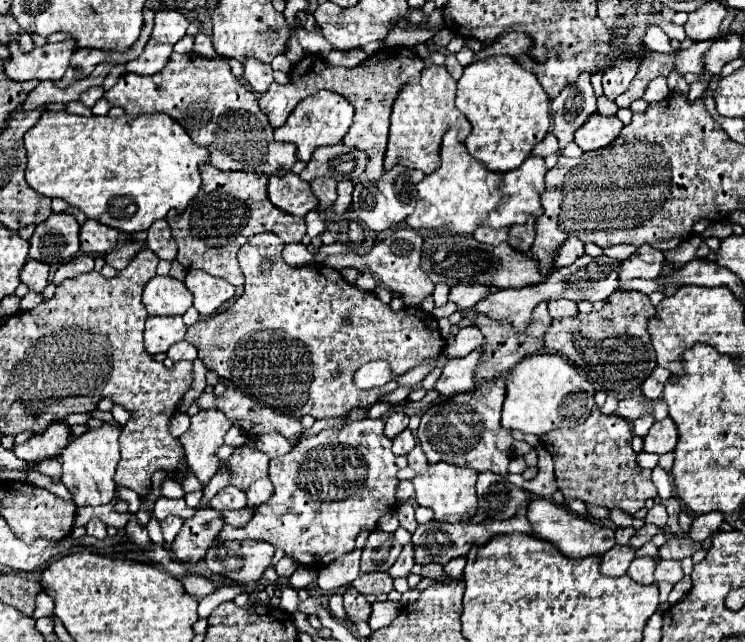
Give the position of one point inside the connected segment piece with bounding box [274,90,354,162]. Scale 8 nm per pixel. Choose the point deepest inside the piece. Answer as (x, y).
(323, 118)

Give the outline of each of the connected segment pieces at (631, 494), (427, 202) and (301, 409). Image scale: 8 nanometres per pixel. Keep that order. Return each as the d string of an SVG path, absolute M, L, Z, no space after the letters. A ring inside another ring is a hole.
M598 408L592 410L590 418L568 430L550 430L540 436L542 446L552 454L556 466L558 490L564 494L564 502L582 500L588 506L604 506L608 510L622 510L636 514L644 508L648 498L656 498L658 490L650 480L650 470L644 470L636 462L636 452L630 446L632 424L620 416L606 416Z
M448 130L442 138L442 164L418 184L418 198L414 212L404 220L414 230L444 228L456 234L472 234L478 226L502 228L524 224L528 216L542 216L540 192L544 190L546 166L542 158L528 156L524 164L510 172L490 172L482 162L466 152L464 142Z
M264 232L252 236L238 252L238 260L246 276L244 294L228 310L212 316L210 320L198 320L186 332L186 342L198 348L198 358L206 364L206 368L214 370L220 378L234 382L240 392L292 418L302 418L306 414L314 418L344 416L350 408L372 406L382 394L396 390L396 380L372 390L354 388L352 376L362 364L370 360L384 360L390 364L392 374L400 376L442 354L446 342L440 336L432 314L412 306L394 312L388 304L382 304L374 292L356 288L346 282L338 270L324 264L308 264L302 268L288 266L280 256L282 248L284 242L276 234ZM264 258L274 260L274 266L268 272L260 270L260 262ZM338 366L342 366L342 372L340 376L334 376L332 372Z

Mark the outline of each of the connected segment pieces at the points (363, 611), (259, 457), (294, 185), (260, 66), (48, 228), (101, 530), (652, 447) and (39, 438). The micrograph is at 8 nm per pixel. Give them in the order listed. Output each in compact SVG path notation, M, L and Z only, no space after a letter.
M348 588L344 592L344 608L346 608L346 614L352 622L360 622L360 620L370 618L370 604L368 604L366 596L360 594L356 588Z
M240 446L228 462L220 462L220 464L226 464L226 466L232 470L232 484L234 484L236 488L240 488L240 490L246 490L254 480L268 476L268 460L270 460L270 458L268 458L266 454L262 454L260 450L250 448L250 446Z
M288 172L284 176L268 176L268 198L274 206L294 216L304 216L318 206L310 184L300 180L298 174Z
M248 58L248 62L244 64L244 78L246 82L254 88L254 92L266 92L268 86L272 84L272 68L270 64L264 62L256 62L254 58Z
M68 212L50 214L40 226L36 226L30 242L30 258L46 262L50 266L60 266L74 258L80 250L80 224Z
M92 518L88 524L86 524L86 530L90 536L96 536L96 538L106 538L106 526L102 520L98 518Z
M668 416L660 422L654 422L654 426L648 430L644 438L644 450L664 454L672 452L676 448L676 442L678 442L678 430L674 420Z
M54 422L52 426L48 426L46 432L42 434L34 434L30 440L26 440L24 444L16 444L12 448L12 452L22 460L28 462L40 462L46 458L54 458L60 454L60 450L66 446L66 442L70 440L70 428L66 424L58 424Z

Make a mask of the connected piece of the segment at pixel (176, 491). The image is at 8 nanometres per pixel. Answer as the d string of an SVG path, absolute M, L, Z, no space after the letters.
M166 480L162 484L162 496L166 496L166 498L182 498L184 496L184 490L182 490L182 486L178 482Z

